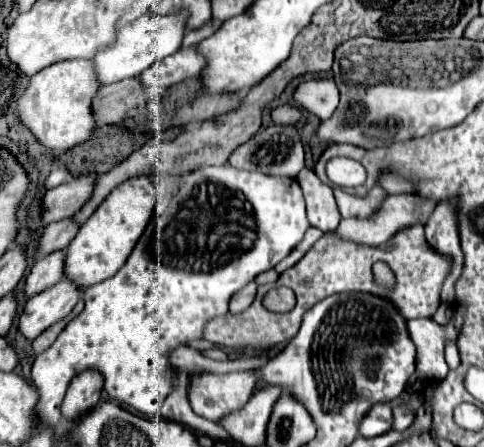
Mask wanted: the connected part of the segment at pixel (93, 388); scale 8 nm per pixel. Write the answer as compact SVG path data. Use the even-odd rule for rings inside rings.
M87 369L87 373L81 373L79 377L73 377L61 405L63 417L73 423L81 413L89 411L99 403L101 391L103 377L99 377L99 373L91 373L91 369Z

